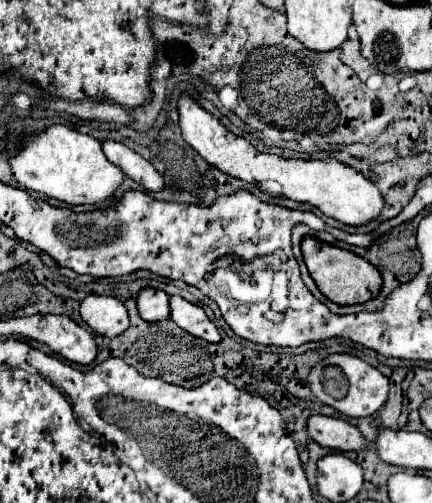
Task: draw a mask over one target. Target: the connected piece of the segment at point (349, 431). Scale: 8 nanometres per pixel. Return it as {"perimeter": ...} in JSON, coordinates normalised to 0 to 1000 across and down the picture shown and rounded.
{"perimeter":[[[718,827],[708,835],[713,867],[755,891],[773,895],[833,895],[847,887],[829,851],[769,827]]]}

